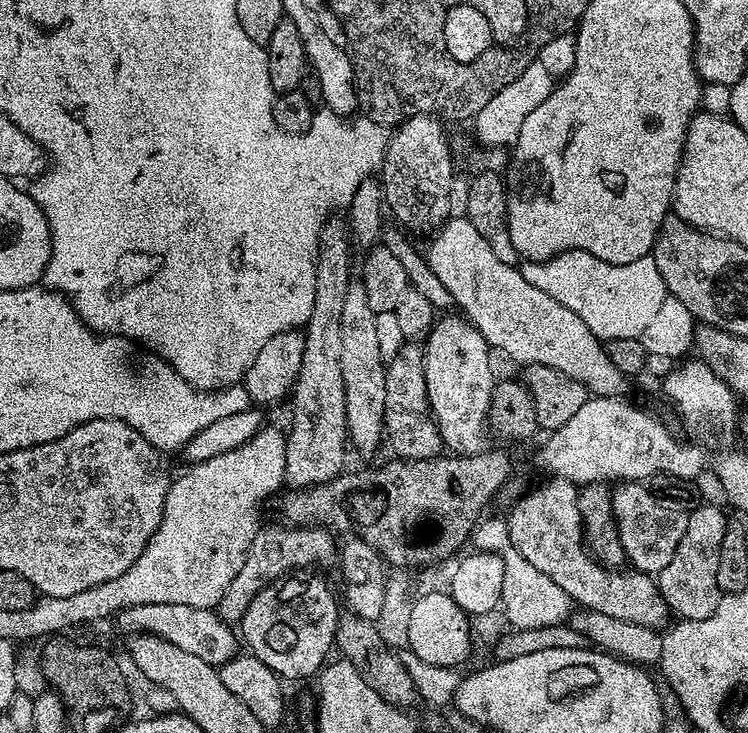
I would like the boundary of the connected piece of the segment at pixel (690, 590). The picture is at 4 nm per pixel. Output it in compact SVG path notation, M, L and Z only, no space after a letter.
M711 502L689 511L686 534L682 536L682 542L678 543L670 564L658 575L660 596L675 615L677 612L680 620L710 618L718 606L722 595L718 586L718 554L729 521L728 516L724 517L723 510L715 508Z

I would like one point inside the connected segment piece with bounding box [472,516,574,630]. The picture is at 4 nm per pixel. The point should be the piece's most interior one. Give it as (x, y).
(530, 600)

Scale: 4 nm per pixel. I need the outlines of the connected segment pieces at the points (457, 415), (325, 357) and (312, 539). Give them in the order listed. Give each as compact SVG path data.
M444 314L437 319L436 324L432 327L432 333L422 344L426 390L430 398L432 417L436 419L443 447L449 453L457 456L476 456L489 447L492 392L498 383L497 377L492 377L493 353L488 347L486 338L482 338L482 334L472 325L471 320L460 314L448 315L452 314Z
M332 214L320 227L314 278L314 310L303 325L302 370L298 370L292 400L292 432L287 433L284 484L289 489L329 484L345 471L344 451L349 451L346 394L342 382L342 306L346 290L353 287L352 256L348 253L350 225L343 215Z
M323 526L279 527L261 527L260 531L256 533L250 550L246 553L246 562L242 562L242 570L238 570L238 574L234 574L234 582L230 582L226 594L222 594L218 614L233 626L239 625L250 602L254 602L256 595L267 584L275 584L277 580L295 573L297 570L308 570L311 564L328 564L331 560L333 562L337 555L337 541L332 541L333 533Z

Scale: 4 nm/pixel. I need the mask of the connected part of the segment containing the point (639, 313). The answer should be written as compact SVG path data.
M570 250L549 260L529 260L521 263L519 269L530 286L538 286L554 302L562 302L566 310L574 310L604 342L638 338L668 297L666 282L662 282L662 274L658 274L658 266L650 254L638 258L638 262L611 264L594 258L594 254L586 254L586 250Z

